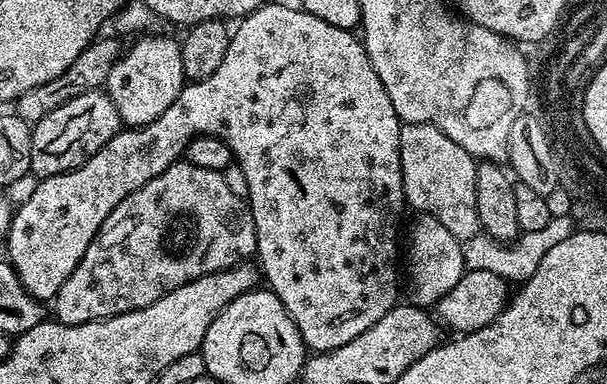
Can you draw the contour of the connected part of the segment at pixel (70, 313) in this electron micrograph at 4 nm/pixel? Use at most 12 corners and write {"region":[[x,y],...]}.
{"region":[[179,162],[108,214],[59,324],[152,306],[257,250],[221,171]]}

